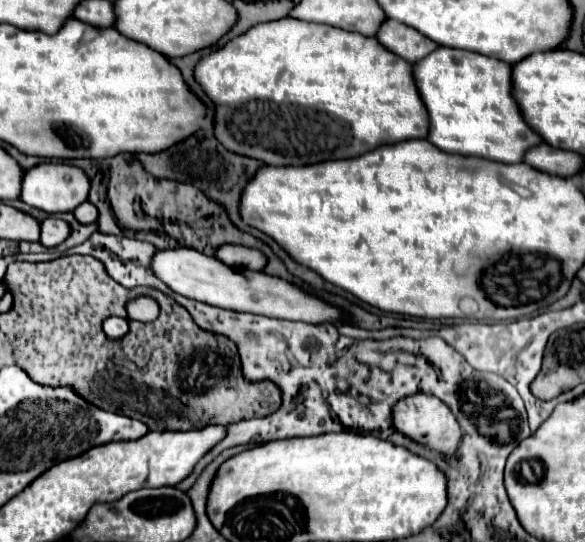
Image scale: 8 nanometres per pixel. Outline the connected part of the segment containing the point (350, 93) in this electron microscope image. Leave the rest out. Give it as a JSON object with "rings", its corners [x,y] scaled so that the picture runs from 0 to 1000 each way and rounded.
{"rings":[[[482,33],[472,41],[448,41],[421,55],[417,63],[403,66],[400,74],[386,77],[386,85],[359,96],[356,103],[345,103],[338,118],[332,122],[332,148],[345,159],[352,177],[366,188],[366,247],[383,262],[386,277],[397,277],[400,284],[417,284],[424,292],[438,292],[451,303],[465,306],[513,306],[513,303],[540,303],[554,295],[578,295],[578,292],[605,292],[622,280],[632,280],[653,266],[674,266],[684,258],[704,258],[704,255],[725,255],[732,240],[732,218],[728,203],[718,188],[718,177],[711,170],[708,148],[704,148],[704,125],[694,111],[684,103],[674,103],[650,81],[643,81],[639,70],[591,59],[571,48],[554,48],[554,44],[533,44],[533,41],[516,41],[503,33]]]}

